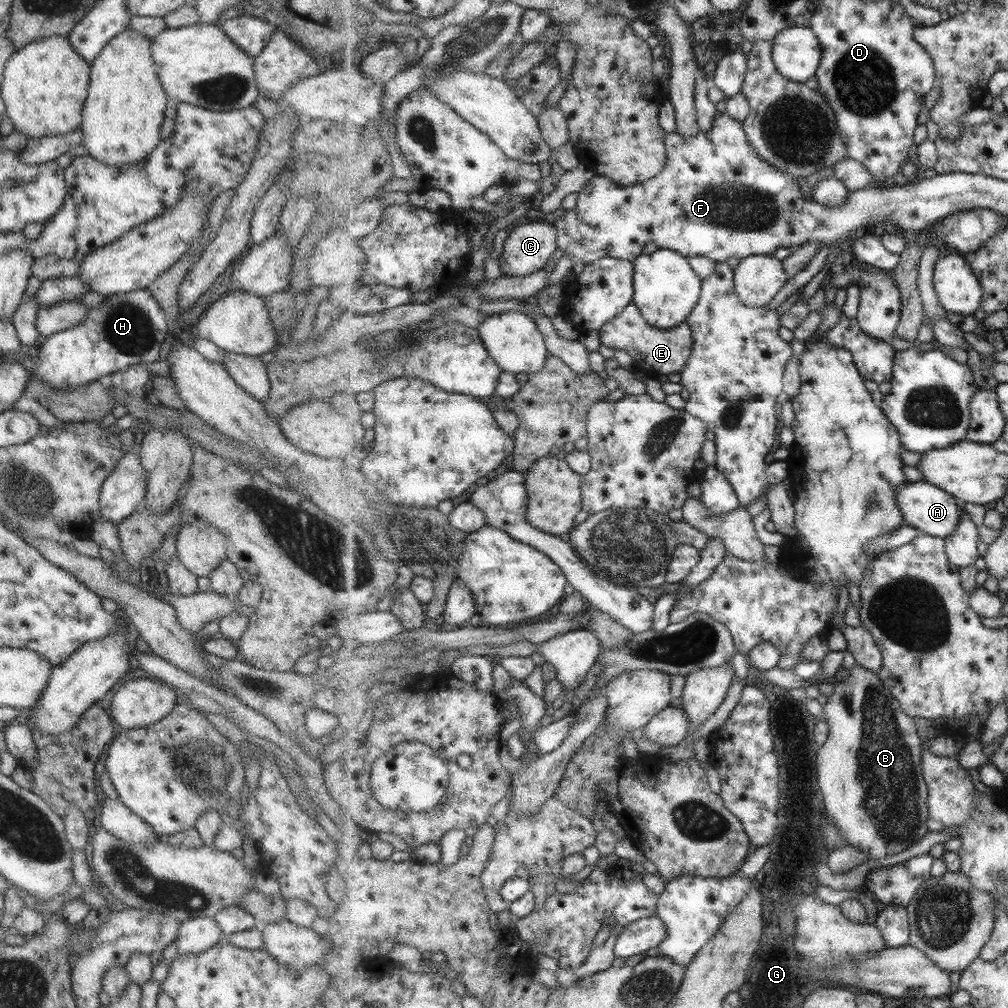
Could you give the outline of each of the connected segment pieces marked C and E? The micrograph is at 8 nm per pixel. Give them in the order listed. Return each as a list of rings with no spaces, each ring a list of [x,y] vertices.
[[[532,220],[509,230],[508,237],[504,242],[504,250],[499,257],[501,270],[505,276],[527,276],[539,272],[547,266],[549,258],[553,257],[559,250],[557,246],[557,228],[543,220]]]
[[[633,302],[625,310],[601,327],[600,343],[612,349],[623,350],[634,360],[634,368],[645,376],[660,374],[680,374],[689,362],[692,353],[692,330],[688,322],[683,322],[675,328],[661,330],[651,326],[643,316],[641,309]]]

